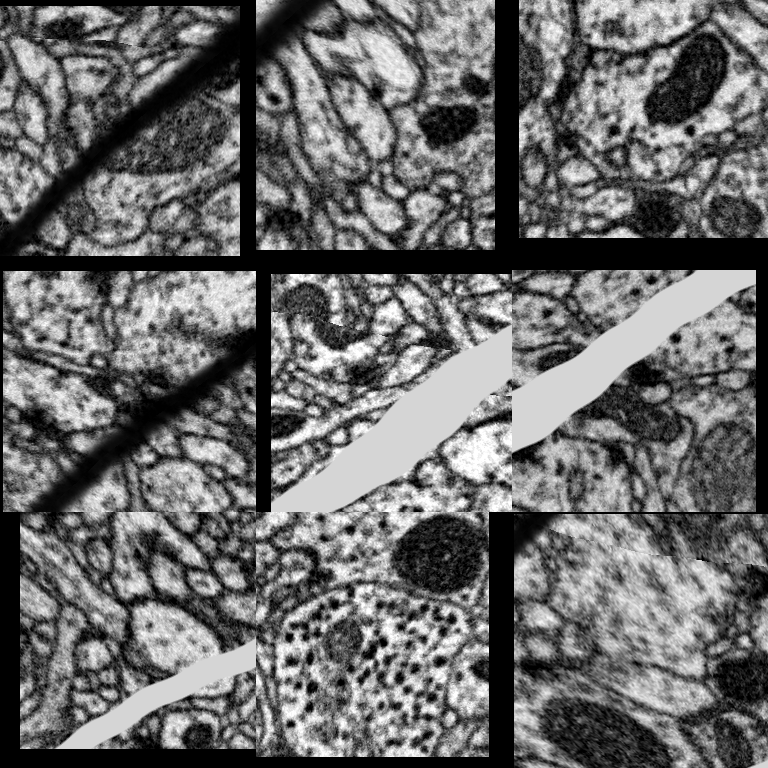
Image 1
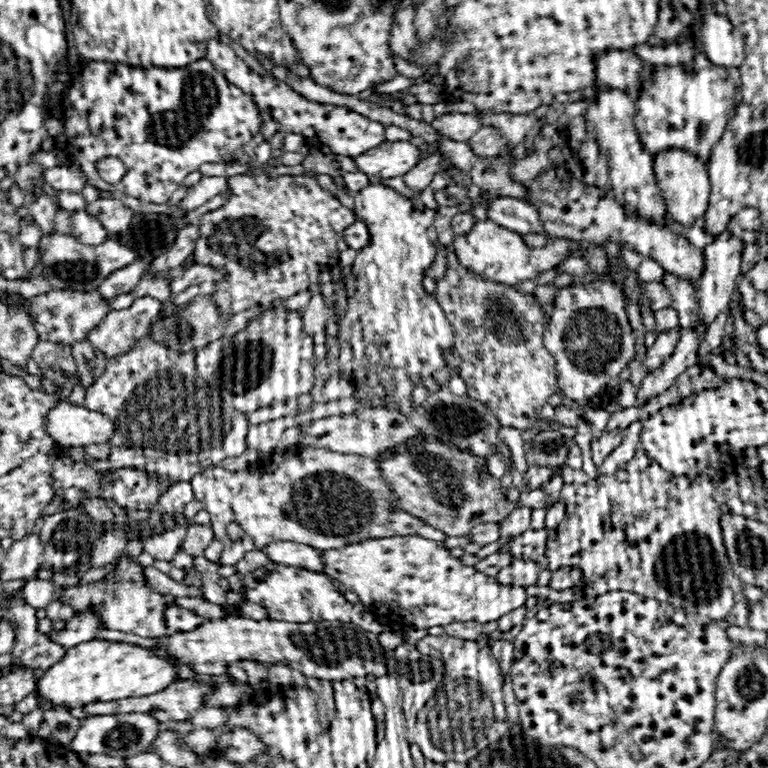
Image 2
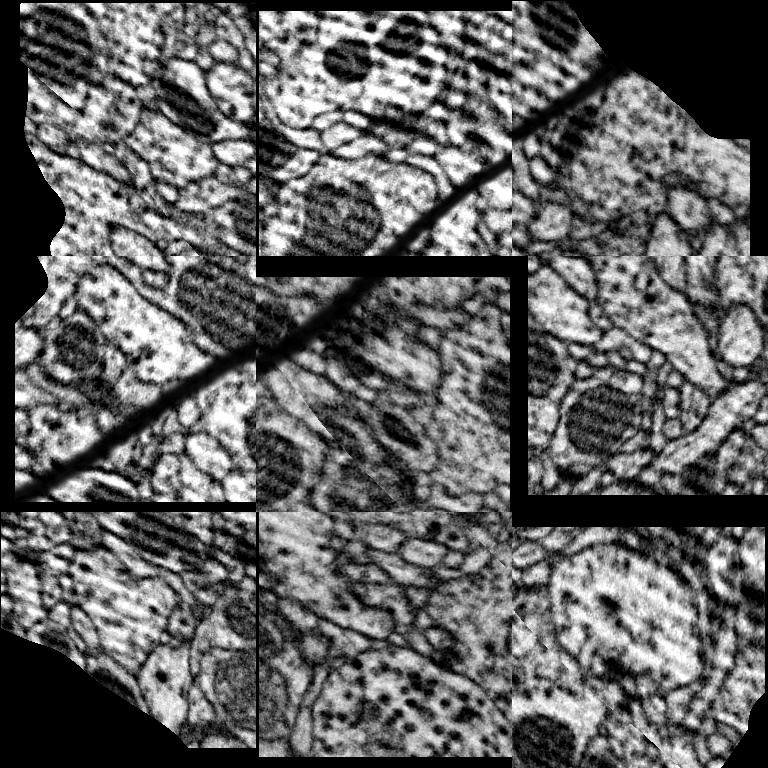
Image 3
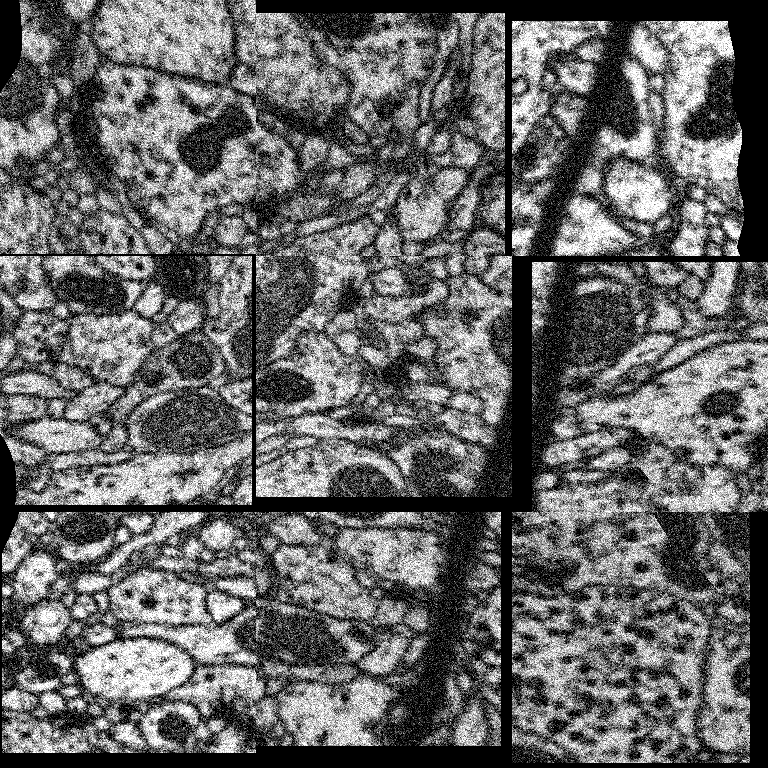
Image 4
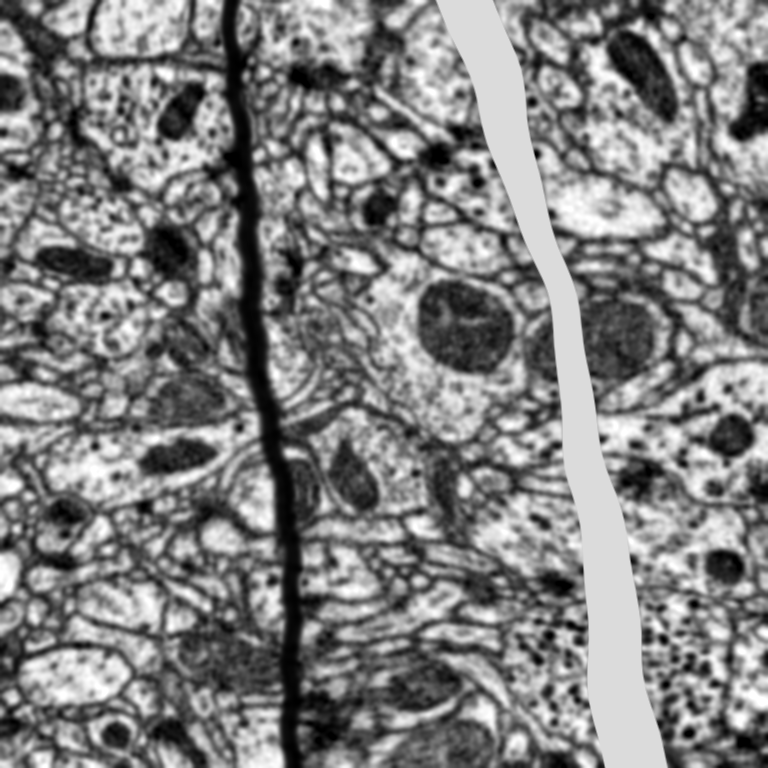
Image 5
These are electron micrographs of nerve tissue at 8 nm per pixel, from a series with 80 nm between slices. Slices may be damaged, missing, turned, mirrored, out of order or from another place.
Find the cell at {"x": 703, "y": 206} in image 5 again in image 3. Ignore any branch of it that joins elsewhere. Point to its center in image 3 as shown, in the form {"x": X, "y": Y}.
{"x": 740, "y": 338}

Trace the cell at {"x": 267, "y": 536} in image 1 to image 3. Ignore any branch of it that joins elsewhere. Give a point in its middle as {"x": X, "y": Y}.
{"x": 416, "y": 579}

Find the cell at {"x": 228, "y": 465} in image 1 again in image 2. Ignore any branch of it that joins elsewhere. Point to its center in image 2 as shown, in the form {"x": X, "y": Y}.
{"x": 519, "y": 216}

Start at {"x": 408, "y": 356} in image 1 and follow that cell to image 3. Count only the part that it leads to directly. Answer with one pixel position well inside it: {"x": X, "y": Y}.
{"x": 738, "y": 404}

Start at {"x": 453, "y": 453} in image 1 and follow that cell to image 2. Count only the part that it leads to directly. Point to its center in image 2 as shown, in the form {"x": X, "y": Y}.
{"x": 703, "y": 435}

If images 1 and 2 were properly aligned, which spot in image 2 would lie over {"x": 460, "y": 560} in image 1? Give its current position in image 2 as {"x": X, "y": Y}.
{"x": 708, "y": 574}

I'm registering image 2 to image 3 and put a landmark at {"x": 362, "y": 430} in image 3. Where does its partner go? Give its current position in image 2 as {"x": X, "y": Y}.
{"x": 430, "y": 437}

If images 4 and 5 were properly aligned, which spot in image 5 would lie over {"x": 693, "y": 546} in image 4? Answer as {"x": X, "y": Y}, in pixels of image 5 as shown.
{"x": 745, "y": 579}

